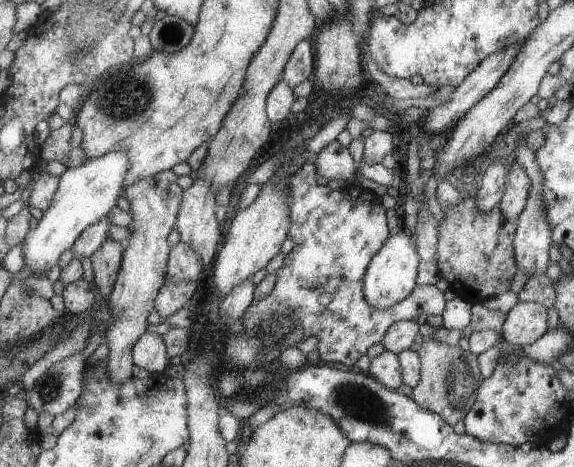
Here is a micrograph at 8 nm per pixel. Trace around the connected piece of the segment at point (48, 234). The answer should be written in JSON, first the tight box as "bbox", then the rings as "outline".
{"bbox":[23,152,131,276],"outline":[[[107,152],[105,156],[85,160],[79,167],[68,168],[60,176],[57,192],[54,194],[51,206],[42,212],[43,216],[36,227],[31,228],[23,239],[23,266],[27,266],[33,272],[33,275],[45,274],[47,276],[47,270],[51,270],[51,266],[57,264],[61,252],[65,252],[67,248],[72,250],[73,244],[76,243],[83,232],[87,231],[92,224],[97,224],[99,220],[107,217],[107,214],[116,206],[117,199],[124,194],[125,176],[128,176],[129,166],[131,166],[131,162],[123,152]]]}

